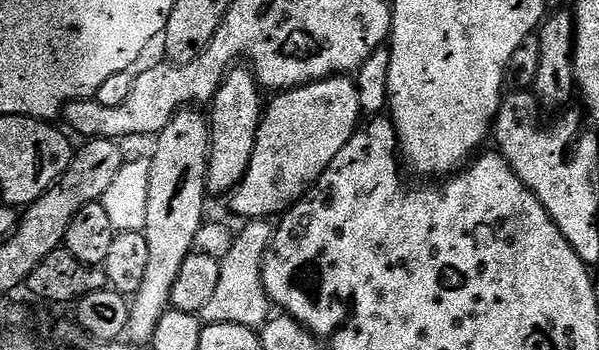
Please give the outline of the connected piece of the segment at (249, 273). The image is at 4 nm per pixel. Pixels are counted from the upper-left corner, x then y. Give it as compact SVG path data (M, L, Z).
M268 220L246 221L234 235L230 250L220 259L218 287L214 297L199 313L205 324L237 324L257 330L270 317L271 301L262 286L262 259L273 237L274 225Z

